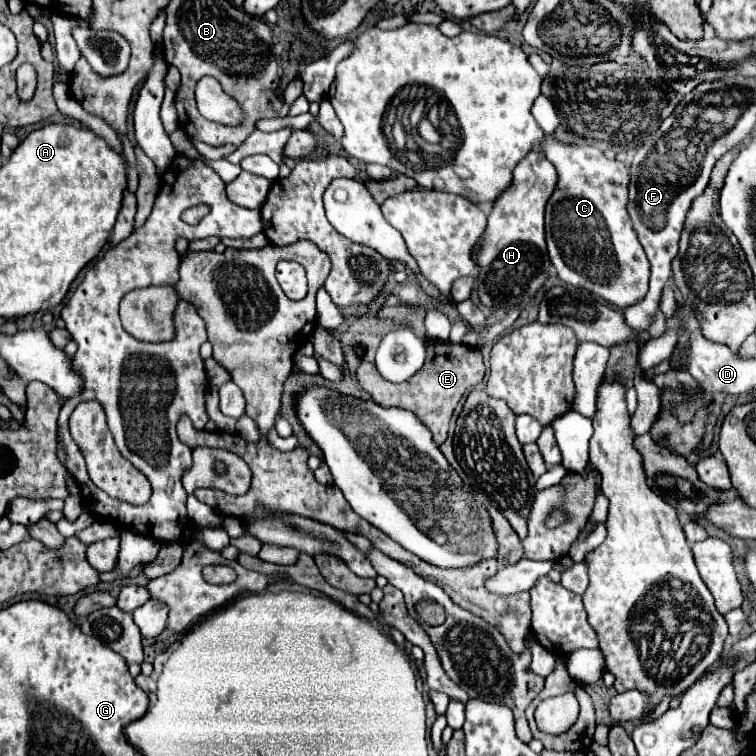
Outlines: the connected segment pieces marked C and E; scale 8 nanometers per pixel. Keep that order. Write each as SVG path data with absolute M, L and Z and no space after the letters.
M550 135L538 145L558 171L558 187L546 205L546 243L552 265L558 277L572 287L586 289L618 309L626 309L644 299L650 279L650 263L638 241L634 225L628 215L628 169L624 163L606 159L604 153L590 145L564 145Z
M450 343L452 353L438 353L436 357L428 355L426 365L422 371L418 371L412 379L404 383L386 383L382 377L378 377L376 367L372 363L362 363L358 367L358 383L364 391L372 395L372 399L382 407L400 407L412 411L432 433L432 439L442 445L446 441L448 423L452 417L454 407L462 399L462 395L472 389L474 385L482 383L484 379L484 363L478 349L470 349L462 343Z

